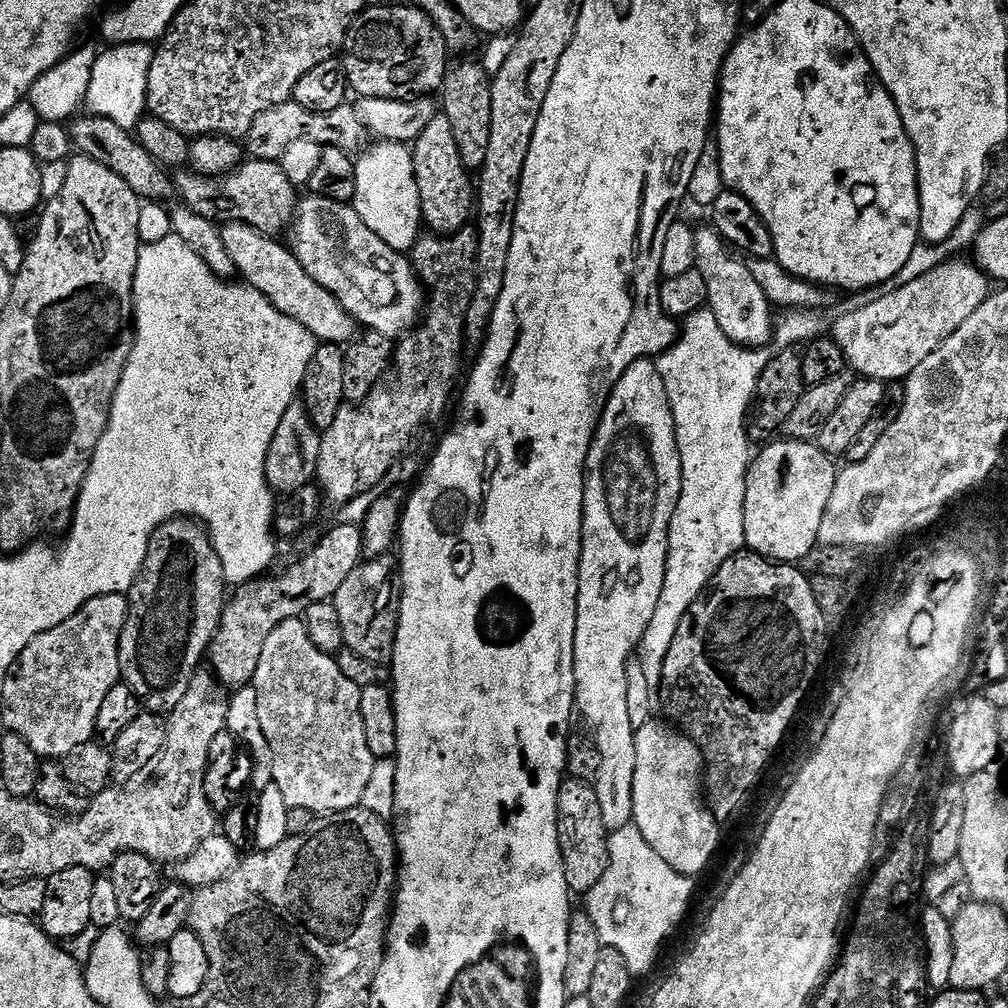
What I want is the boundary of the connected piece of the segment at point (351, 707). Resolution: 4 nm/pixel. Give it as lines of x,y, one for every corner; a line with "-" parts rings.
303,619
287,620
266,638
266,646
262,646
262,659
258,661
258,670
254,674
251,685
256,688
258,694
258,717
262,724
262,732
270,744
270,751
274,758
273,785
282,790
282,798
286,798
286,806
290,810
301,808
304,812
316,812
312,814
331,814
334,812
345,812
351,808
359,808
363,805
366,786
370,782
370,774
374,774
376,759
370,754
370,746
366,746
366,733
362,727
362,698
360,688
338,666
336,656
318,650
314,642
310,642
310,634
306,630

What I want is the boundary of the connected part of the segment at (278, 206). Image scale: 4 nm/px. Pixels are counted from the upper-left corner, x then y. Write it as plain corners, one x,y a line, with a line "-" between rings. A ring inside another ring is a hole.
249,159
226,176
201,176
180,170
174,176
175,189
184,198
183,203
207,220
215,221
216,208
225,221
236,221
254,226
267,236
275,237
296,219
297,185
286,178
286,170
274,160

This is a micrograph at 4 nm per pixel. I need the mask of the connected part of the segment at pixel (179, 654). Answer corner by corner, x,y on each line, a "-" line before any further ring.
195,518
166,521
148,543
148,557
140,576
132,584
128,597
128,621
120,639
120,674
123,683
134,690
149,713
167,714
186,698
190,682
201,671
209,655
212,640
220,629
226,603
226,581
222,562
212,545
209,529

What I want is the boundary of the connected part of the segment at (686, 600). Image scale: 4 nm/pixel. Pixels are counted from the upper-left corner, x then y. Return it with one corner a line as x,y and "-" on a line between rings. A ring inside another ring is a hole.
699,310
683,321
672,347
655,361
670,398
670,410
674,414
678,450
682,458
682,494
668,527
668,557
666,578
662,582
662,598
658,598
658,610
654,610
654,618
650,618
650,626
638,649
646,683
654,694
659,693
662,666
666,662
666,654
670,654
670,642
674,642
674,634
678,634
678,626
682,626
682,618
690,606
694,606
697,598
704,595
717,570
745,547
744,507
746,478
750,467
748,414
752,397
756,394
756,383
762,370
766,370
769,359
767,351
739,348
730,342
730,338
722,334
722,326
718,326
718,318
714,318
712,311

